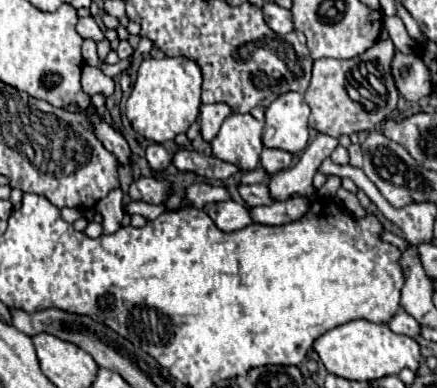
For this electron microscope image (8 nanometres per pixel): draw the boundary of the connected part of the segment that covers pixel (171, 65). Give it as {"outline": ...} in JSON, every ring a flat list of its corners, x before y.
{"outline":[[185,57,145,59,139,67,135,87,127,99,127,119,133,129,149,141,165,143,185,133,199,117,201,107,201,69]]}

